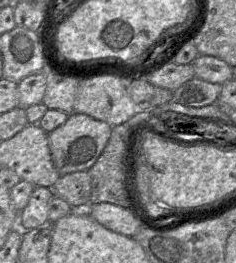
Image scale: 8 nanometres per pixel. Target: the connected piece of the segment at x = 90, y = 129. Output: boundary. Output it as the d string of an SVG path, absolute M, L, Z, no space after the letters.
M71 112L67 120L48 133L52 162L61 174L88 170L100 156L111 134L112 126L87 114Z

